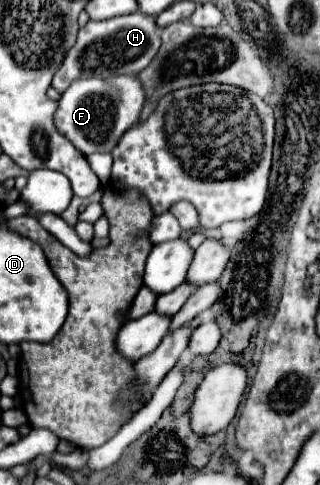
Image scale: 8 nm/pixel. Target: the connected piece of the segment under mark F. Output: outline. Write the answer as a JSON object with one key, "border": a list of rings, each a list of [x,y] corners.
{"border":[[[116,75],[108,79],[90,77],[72,83],[58,101],[58,109],[54,113],[56,129],[66,135],[68,141],[72,141],[72,145],[86,157],[92,153],[110,153],[120,137],[136,125],[140,117],[144,89],[136,79],[136,75]]]}

